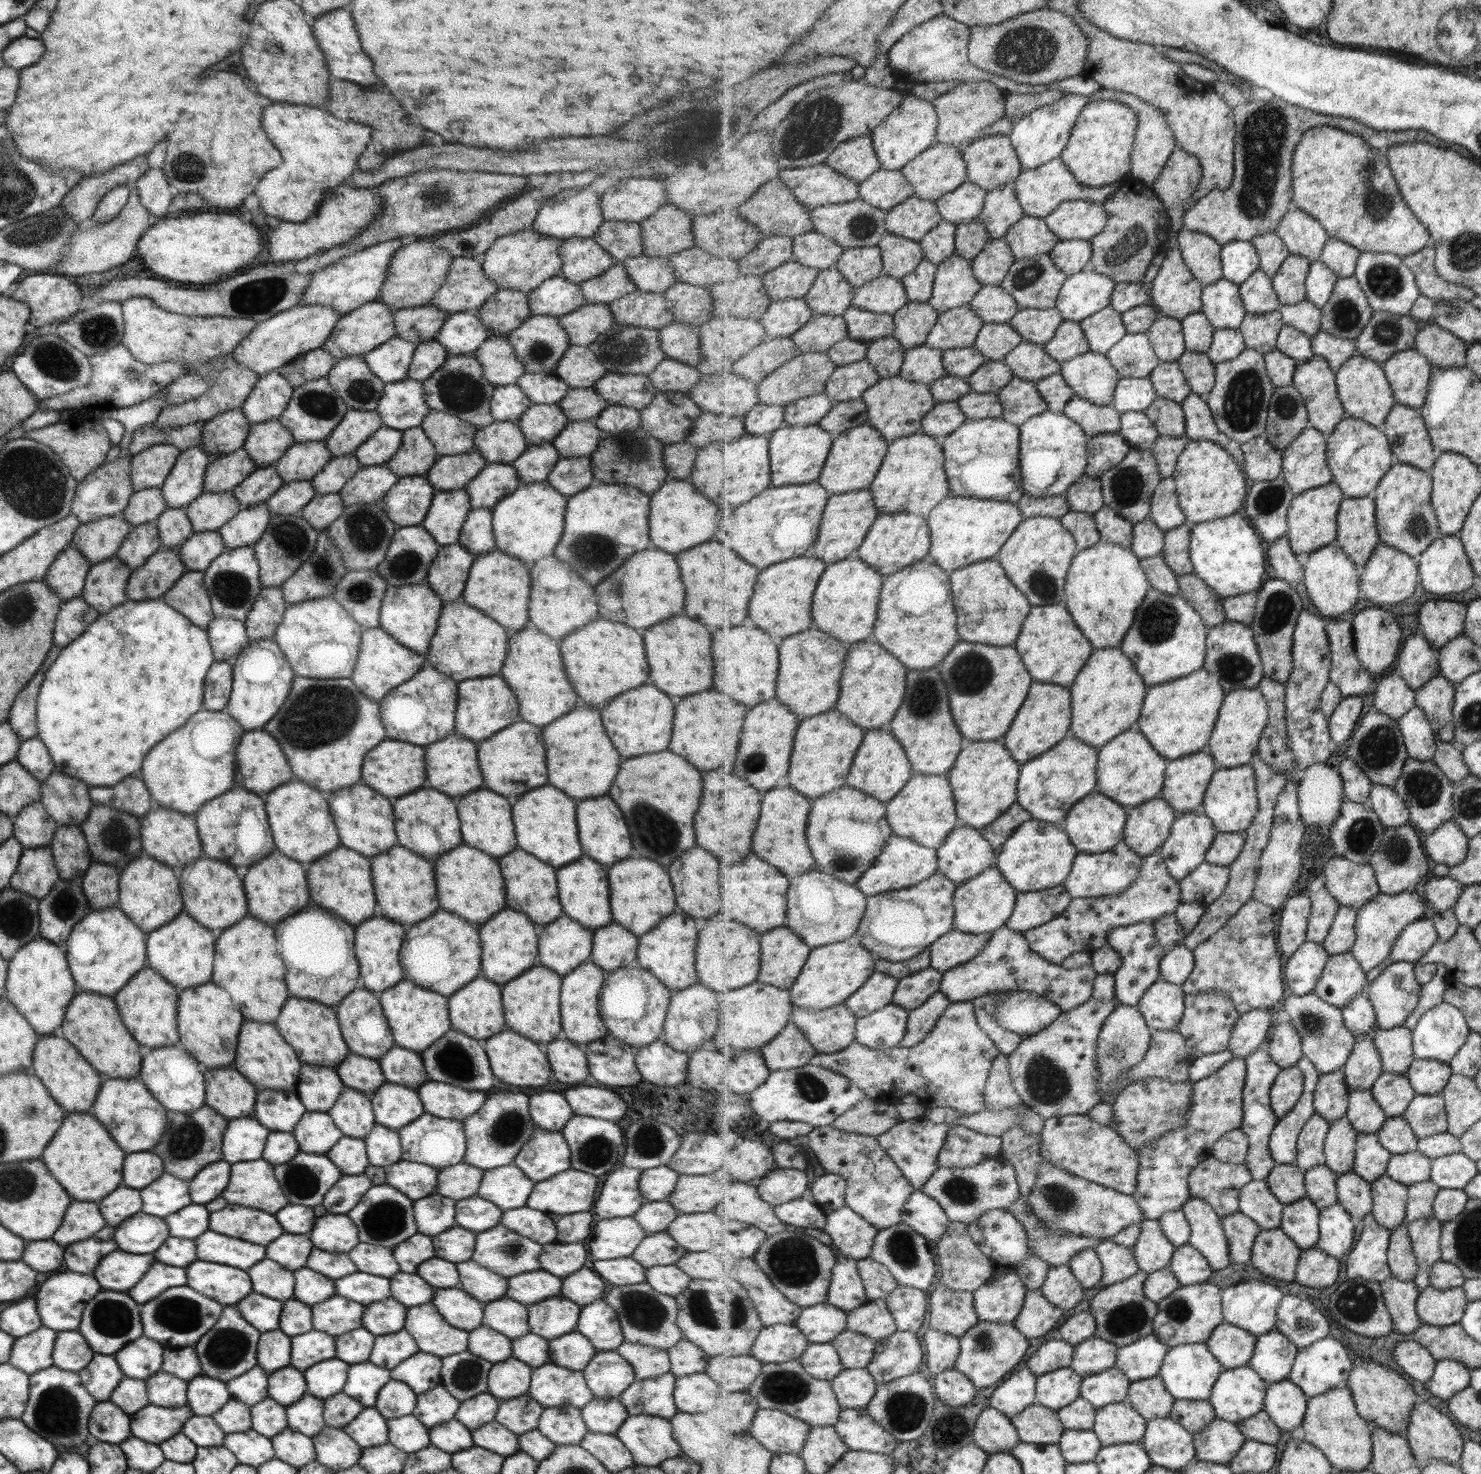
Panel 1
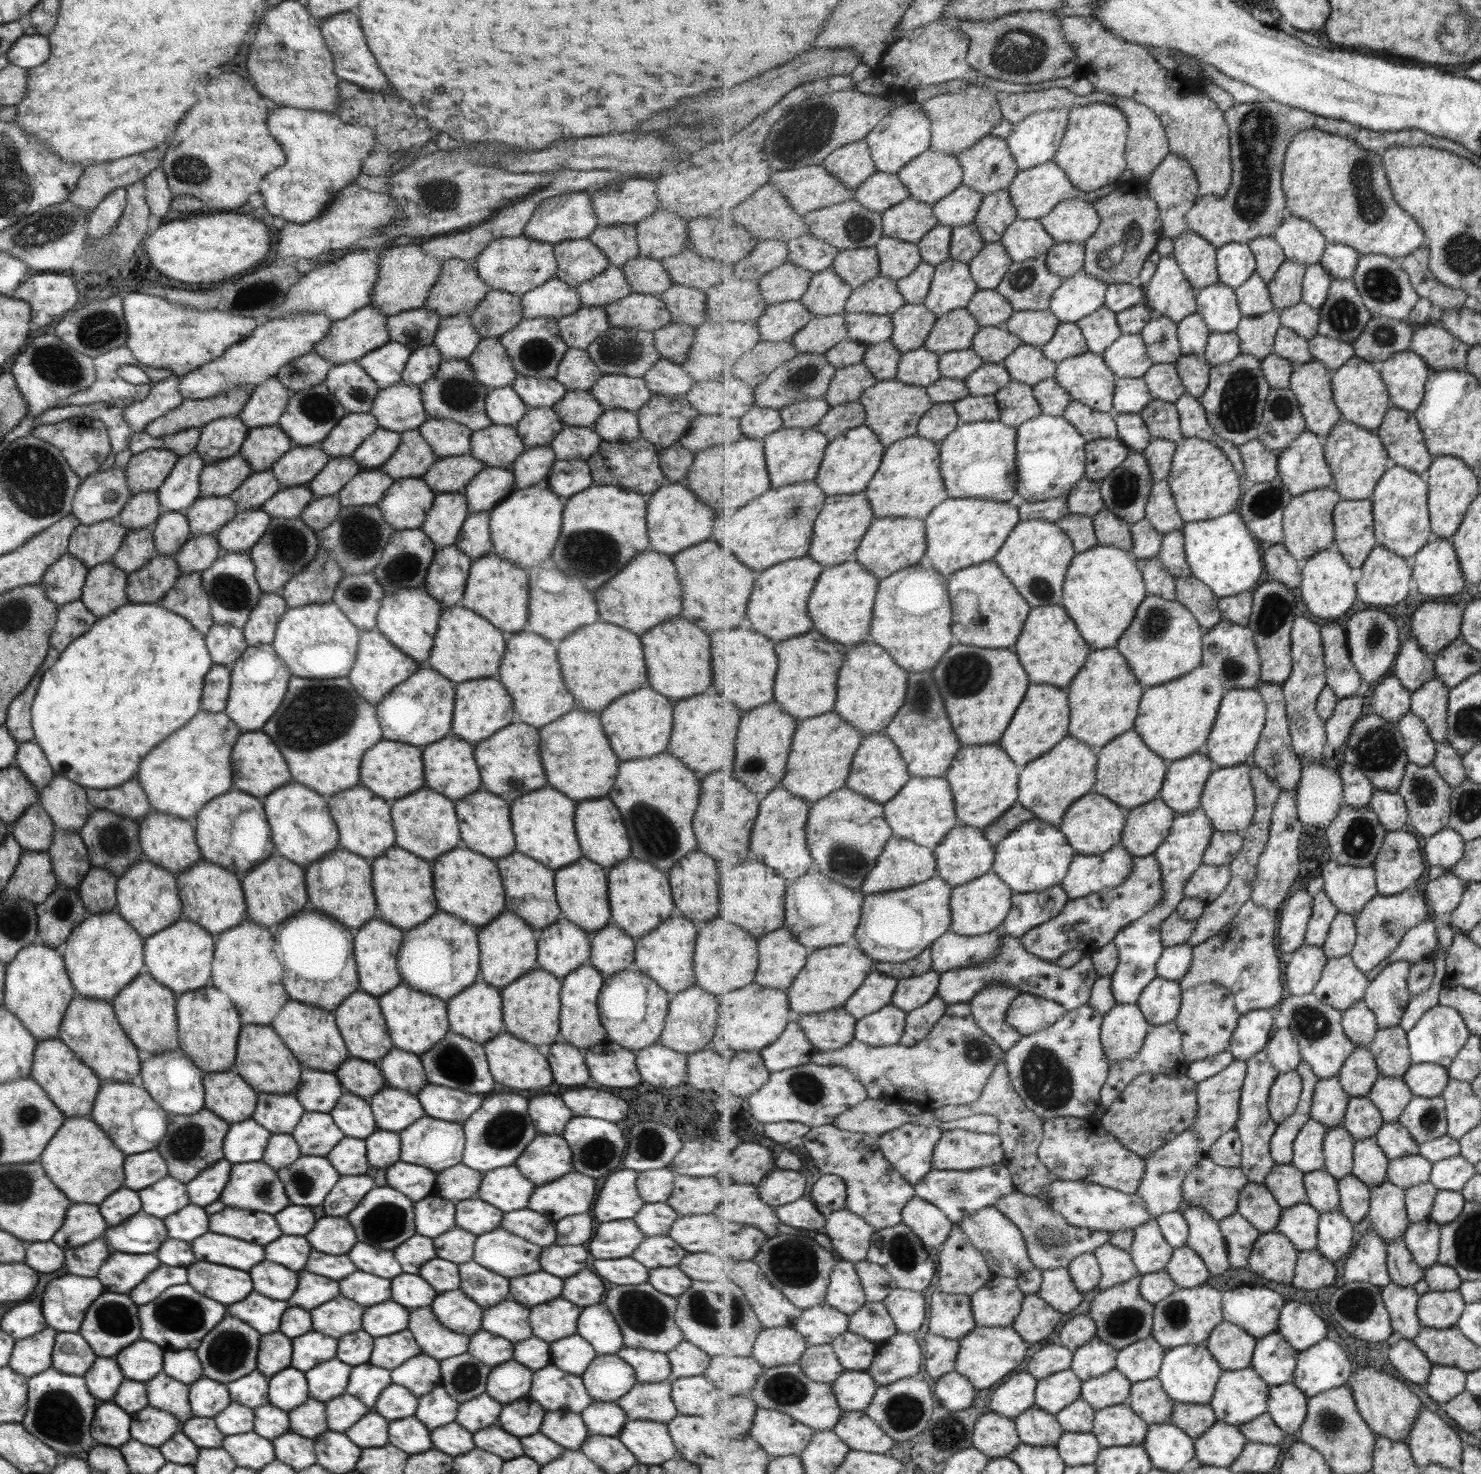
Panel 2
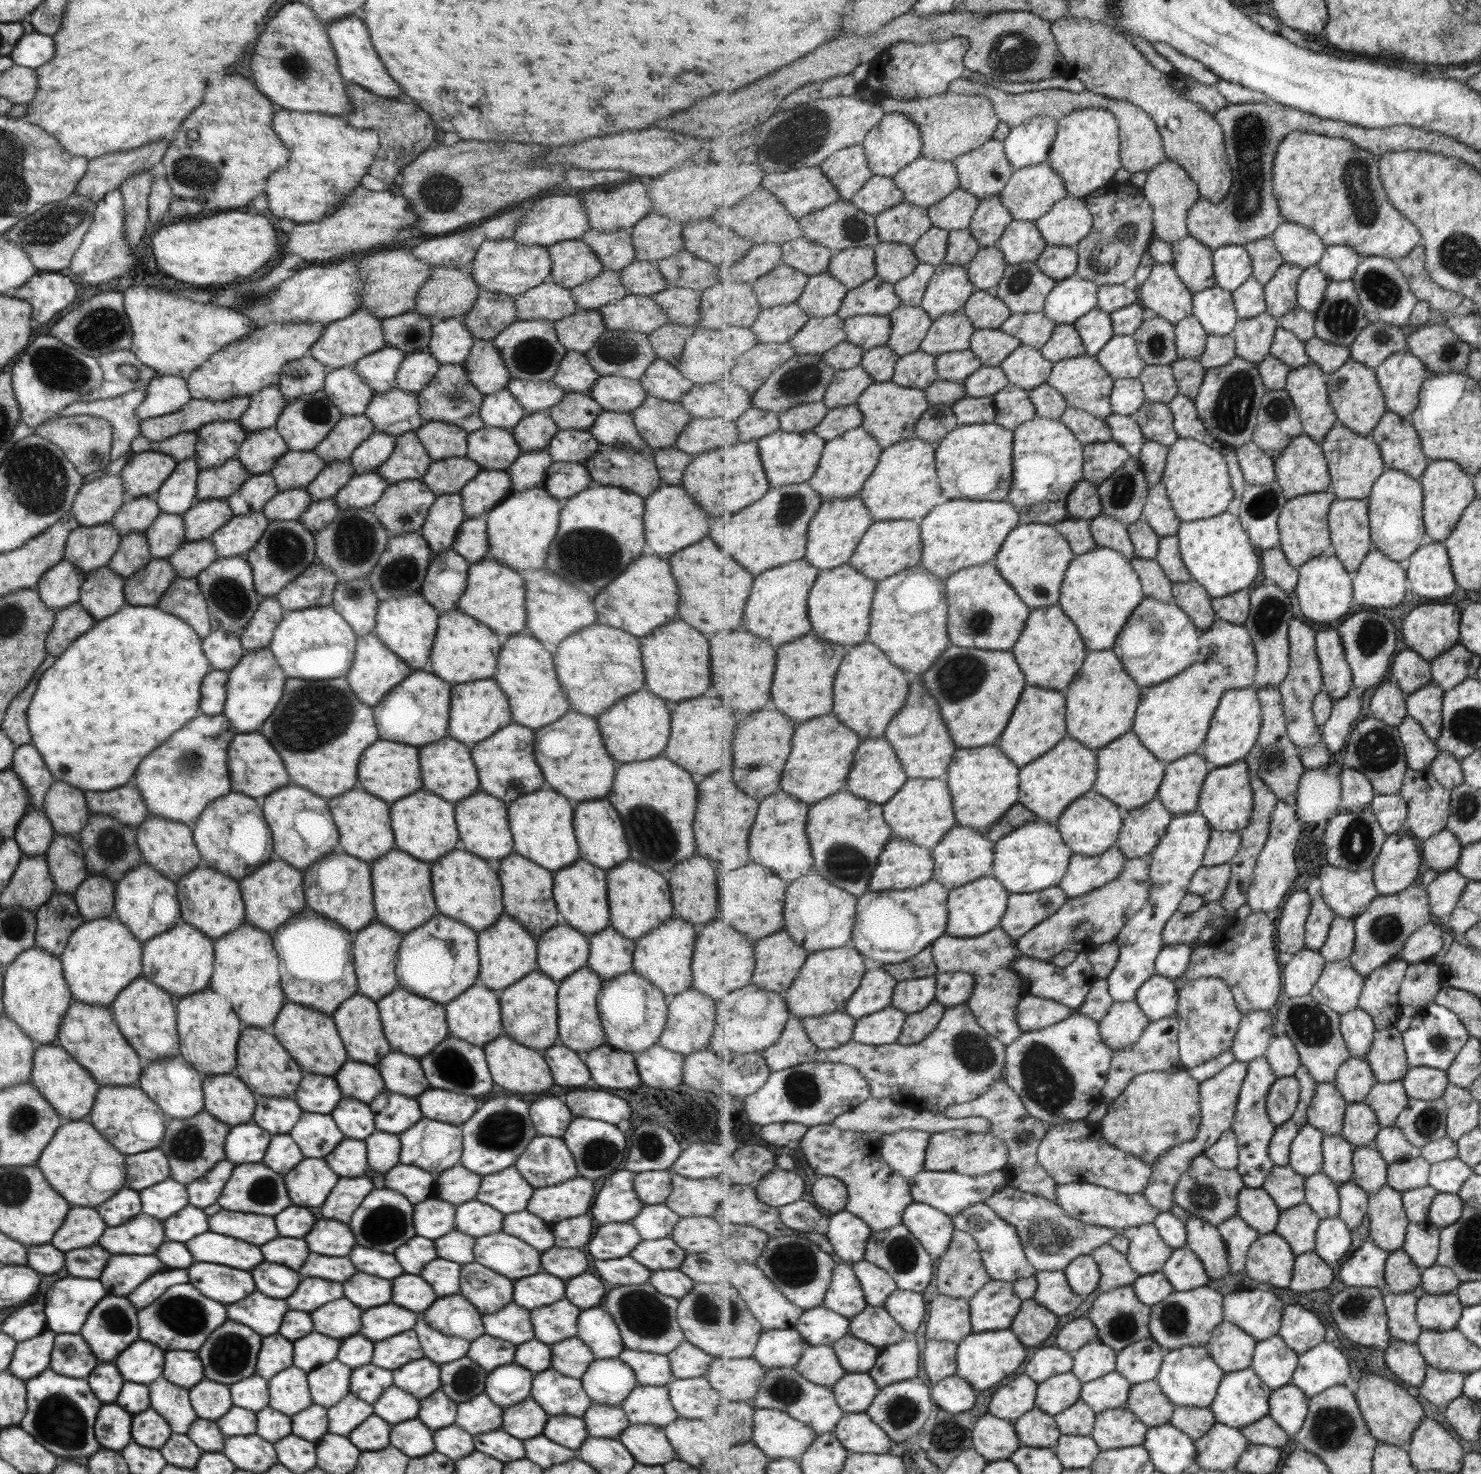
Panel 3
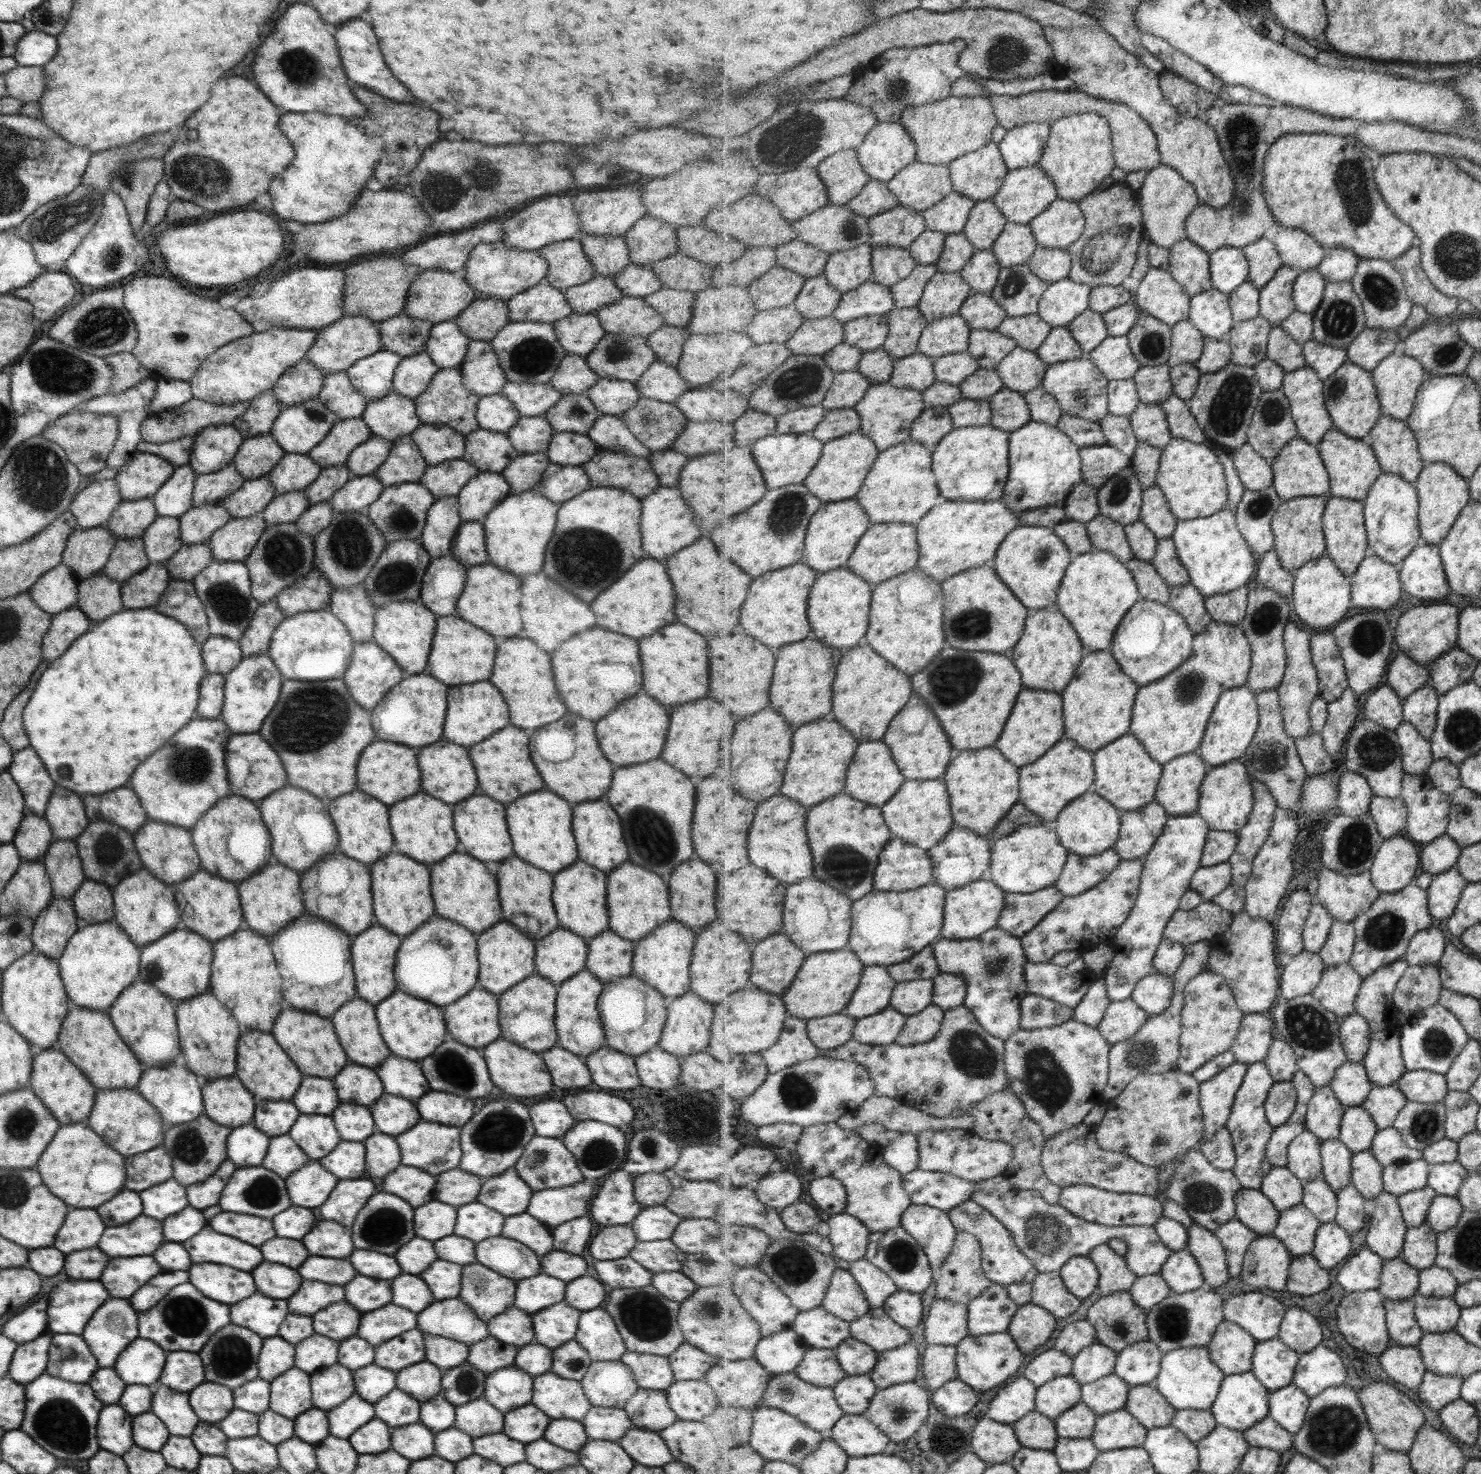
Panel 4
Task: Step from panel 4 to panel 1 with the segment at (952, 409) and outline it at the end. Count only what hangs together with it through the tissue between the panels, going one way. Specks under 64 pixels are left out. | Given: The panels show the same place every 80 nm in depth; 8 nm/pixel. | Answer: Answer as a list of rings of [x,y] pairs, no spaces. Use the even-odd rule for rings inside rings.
[[[973,391],[960,398],[958,405],[964,410],[965,416],[969,420],[983,418],[1003,419],[1004,410],[998,393],[981,394]]]

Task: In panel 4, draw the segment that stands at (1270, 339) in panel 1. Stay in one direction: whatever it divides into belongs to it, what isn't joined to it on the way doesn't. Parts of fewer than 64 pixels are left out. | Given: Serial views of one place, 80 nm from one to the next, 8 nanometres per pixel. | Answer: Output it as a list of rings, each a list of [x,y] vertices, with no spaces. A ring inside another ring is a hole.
[[[1263,316],[1253,320],[1238,321],[1227,339],[1233,346],[1231,363],[1255,366],[1268,358],[1267,349],[1274,326]]]

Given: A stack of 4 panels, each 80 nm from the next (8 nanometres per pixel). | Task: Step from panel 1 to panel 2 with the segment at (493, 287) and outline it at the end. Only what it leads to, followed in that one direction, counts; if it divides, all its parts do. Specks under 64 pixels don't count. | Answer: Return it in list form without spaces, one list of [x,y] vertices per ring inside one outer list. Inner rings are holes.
[[[453,258],[442,261],[436,281],[430,286],[422,308],[432,310],[440,318],[448,315],[469,314],[483,295],[491,289],[479,280],[473,262]]]

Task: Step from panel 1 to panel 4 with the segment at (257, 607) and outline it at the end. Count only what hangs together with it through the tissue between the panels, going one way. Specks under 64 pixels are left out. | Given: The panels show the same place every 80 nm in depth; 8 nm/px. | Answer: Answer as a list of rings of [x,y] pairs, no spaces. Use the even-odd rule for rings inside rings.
[[[275,601],[259,605],[238,641],[242,658],[250,657],[252,654],[266,654],[271,634],[284,617]]]

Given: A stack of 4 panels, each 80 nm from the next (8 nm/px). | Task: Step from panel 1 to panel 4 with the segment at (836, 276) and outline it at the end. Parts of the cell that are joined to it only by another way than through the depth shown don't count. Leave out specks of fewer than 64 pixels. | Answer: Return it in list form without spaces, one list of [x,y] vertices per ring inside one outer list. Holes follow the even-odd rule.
[[[824,274],[806,279],[797,297],[795,307],[806,319],[832,316],[842,301],[844,293],[834,286]]]

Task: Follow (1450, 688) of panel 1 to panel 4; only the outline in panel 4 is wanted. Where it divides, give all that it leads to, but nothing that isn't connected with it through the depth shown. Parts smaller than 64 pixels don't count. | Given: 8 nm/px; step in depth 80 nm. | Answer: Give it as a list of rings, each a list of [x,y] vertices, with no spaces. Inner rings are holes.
[[[1428,685],[1404,699],[1405,722],[1415,726],[1427,739],[1438,729],[1440,697],[1438,690]]]

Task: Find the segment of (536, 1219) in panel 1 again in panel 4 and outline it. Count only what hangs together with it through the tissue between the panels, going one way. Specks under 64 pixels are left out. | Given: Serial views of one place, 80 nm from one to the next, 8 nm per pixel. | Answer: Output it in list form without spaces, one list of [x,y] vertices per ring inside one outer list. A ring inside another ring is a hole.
[[[525,1212],[513,1217],[505,1217],[500,1236],[510,1238],[533,1250],[537,1256],[543,1256],[551,1250],[551,1234],[541,1221],[529,1217]]]

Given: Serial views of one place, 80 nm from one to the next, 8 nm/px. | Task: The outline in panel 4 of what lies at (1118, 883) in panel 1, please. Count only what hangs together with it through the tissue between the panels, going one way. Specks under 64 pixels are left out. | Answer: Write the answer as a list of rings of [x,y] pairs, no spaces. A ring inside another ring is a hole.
[[[1115,848],[1085,858],[1071,853],[1062,876],[1054,885],[1067,897],[1080,895],[1107,879],[1122,860],[1122,856]]]

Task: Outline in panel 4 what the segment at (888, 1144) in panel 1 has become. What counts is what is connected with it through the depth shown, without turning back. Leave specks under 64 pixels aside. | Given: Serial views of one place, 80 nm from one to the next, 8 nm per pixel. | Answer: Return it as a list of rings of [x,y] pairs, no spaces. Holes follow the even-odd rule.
[[[901,1133],[884,1147],[884,1158],[901,1174],[912,1173],[918,1168],[919,1134]]]

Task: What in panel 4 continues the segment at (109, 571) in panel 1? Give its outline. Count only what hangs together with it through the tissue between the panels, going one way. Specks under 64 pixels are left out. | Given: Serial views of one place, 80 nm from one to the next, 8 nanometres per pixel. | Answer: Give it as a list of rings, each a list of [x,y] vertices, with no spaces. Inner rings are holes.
[[[96,573],[78,582],[76,607],[89,618],[91,625],[124,609],[121,603],[121,584]]]

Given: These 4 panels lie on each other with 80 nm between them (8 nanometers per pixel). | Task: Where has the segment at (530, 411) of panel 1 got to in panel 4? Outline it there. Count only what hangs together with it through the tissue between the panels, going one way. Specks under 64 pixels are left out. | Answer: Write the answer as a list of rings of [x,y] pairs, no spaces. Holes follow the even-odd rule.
[[[541,416],[519,417],[505,433],[518,455],[544,452],[555,431]]]

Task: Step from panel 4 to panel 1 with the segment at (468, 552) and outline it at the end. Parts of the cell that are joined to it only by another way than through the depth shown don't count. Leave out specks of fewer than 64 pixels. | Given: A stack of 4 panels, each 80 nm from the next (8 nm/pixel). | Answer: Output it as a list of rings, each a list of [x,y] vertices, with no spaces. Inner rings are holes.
[[[471,509],[459,531],[458,544],[472,555],[483,555],[495,549],[490,509]]]

